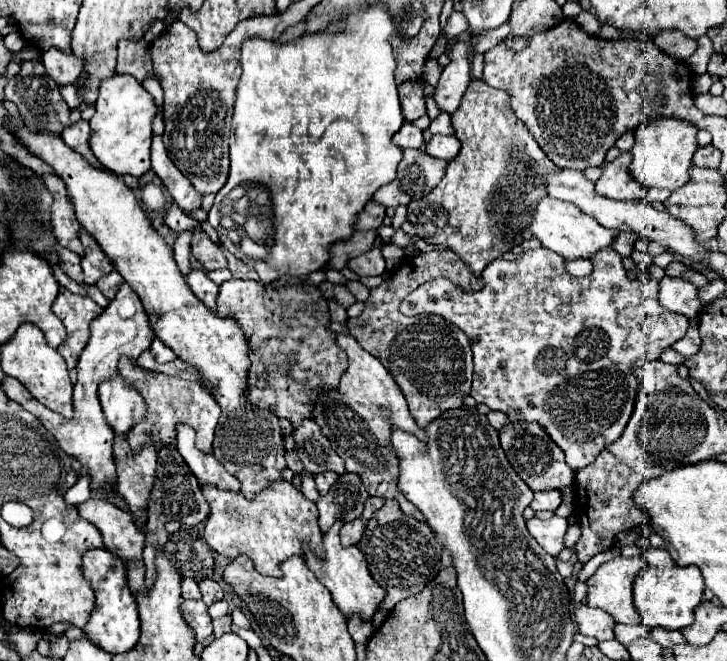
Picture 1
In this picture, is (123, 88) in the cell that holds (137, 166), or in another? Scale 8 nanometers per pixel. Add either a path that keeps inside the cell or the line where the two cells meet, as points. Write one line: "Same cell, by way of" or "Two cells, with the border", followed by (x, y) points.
Same cell, by way of (126, 159)

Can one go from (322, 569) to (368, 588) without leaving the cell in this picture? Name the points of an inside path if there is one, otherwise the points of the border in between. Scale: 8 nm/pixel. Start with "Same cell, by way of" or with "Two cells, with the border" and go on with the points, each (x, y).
Same cell, by way of (341, 588)

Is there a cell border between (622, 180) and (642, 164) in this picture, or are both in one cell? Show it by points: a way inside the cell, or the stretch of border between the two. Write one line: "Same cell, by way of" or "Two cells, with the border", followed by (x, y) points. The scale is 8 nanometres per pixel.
Two cells, with the border (631, 151), (633, 161), (629, 168), (630, 173), (633, 174), (634, 179), (638, 180), (638, 183), (641, 183), (648, 189)

